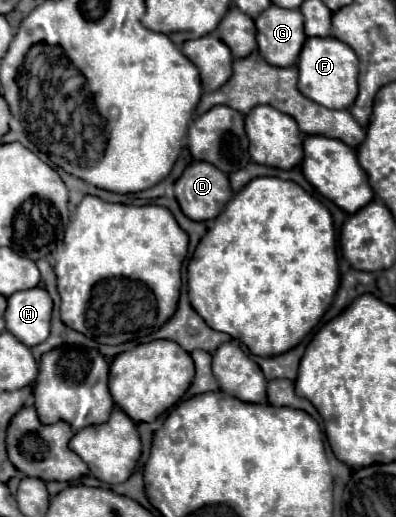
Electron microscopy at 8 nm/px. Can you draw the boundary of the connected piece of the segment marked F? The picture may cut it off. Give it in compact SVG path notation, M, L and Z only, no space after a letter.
M309 37L297 61L299 67L299 91L311 101L327 109L349 109L357 97L359 59L349 45L333 37Z

